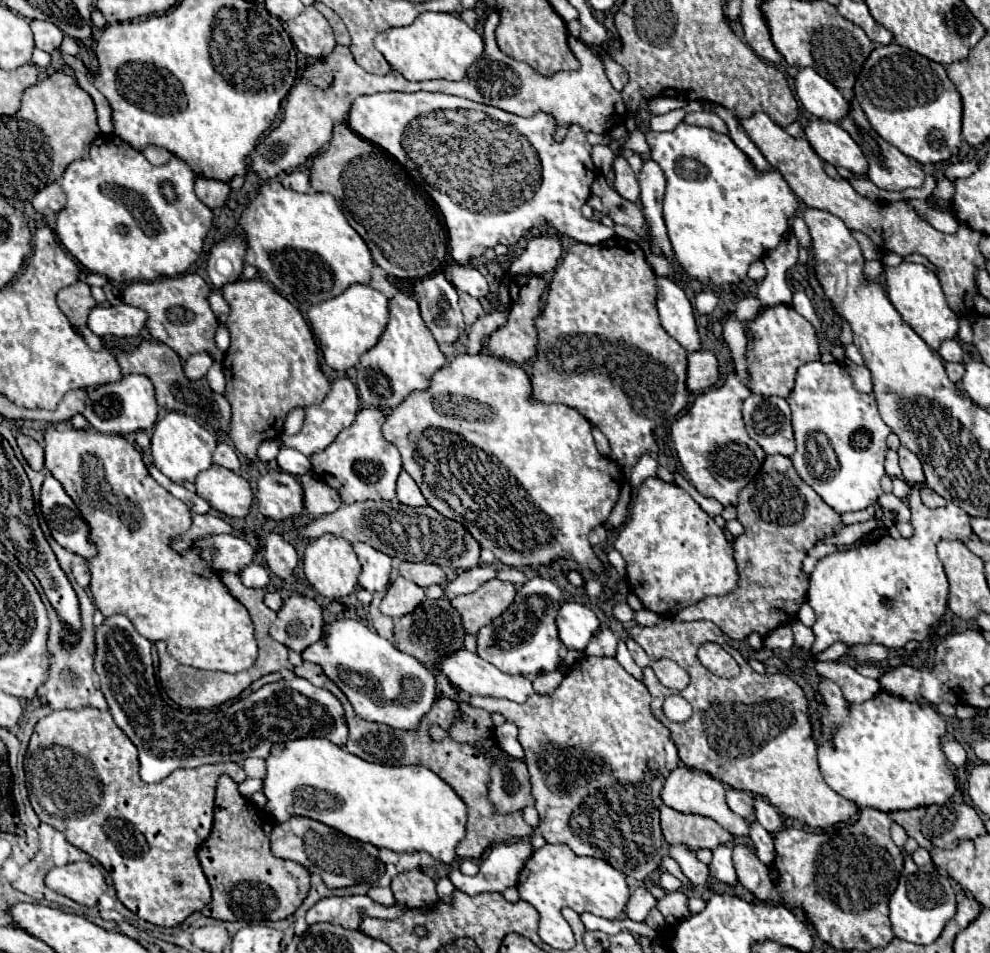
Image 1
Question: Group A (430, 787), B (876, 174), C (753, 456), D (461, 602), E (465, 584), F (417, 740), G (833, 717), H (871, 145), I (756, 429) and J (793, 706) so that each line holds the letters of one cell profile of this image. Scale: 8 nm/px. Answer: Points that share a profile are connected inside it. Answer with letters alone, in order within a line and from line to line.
A
B H
C
D
E
F
G
I
J

